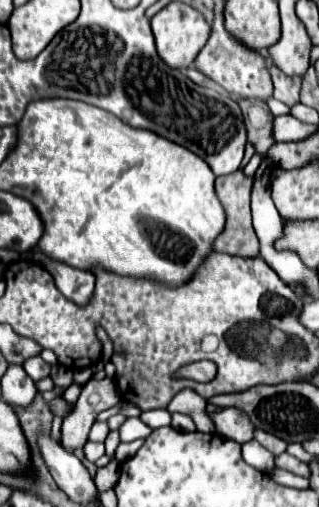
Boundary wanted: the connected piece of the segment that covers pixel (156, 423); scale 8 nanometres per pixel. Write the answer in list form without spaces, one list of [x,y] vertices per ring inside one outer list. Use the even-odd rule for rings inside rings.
[[[149,410],[149,412],[141,412],[141,420],[149,428],[159,428],[159,426],[167,426],[171,422],[171,414],[167,410]]]

